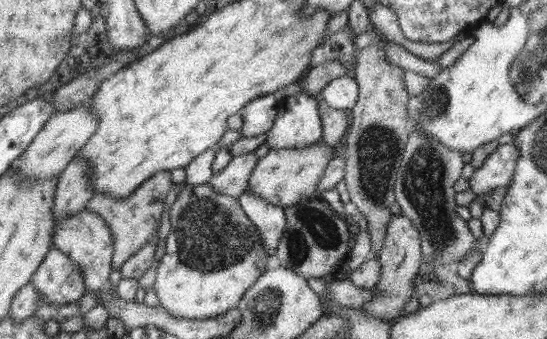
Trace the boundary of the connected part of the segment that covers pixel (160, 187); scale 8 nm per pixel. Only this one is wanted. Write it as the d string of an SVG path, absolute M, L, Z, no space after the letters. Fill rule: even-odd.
M159 170L146 179L129 197L119 199L112 198L106 193L98 193L89 200L86 210L99 215L110 229L113 240L113 270L119 270L132 255L156 235L163 215L164 199L173 184L170 172Z

